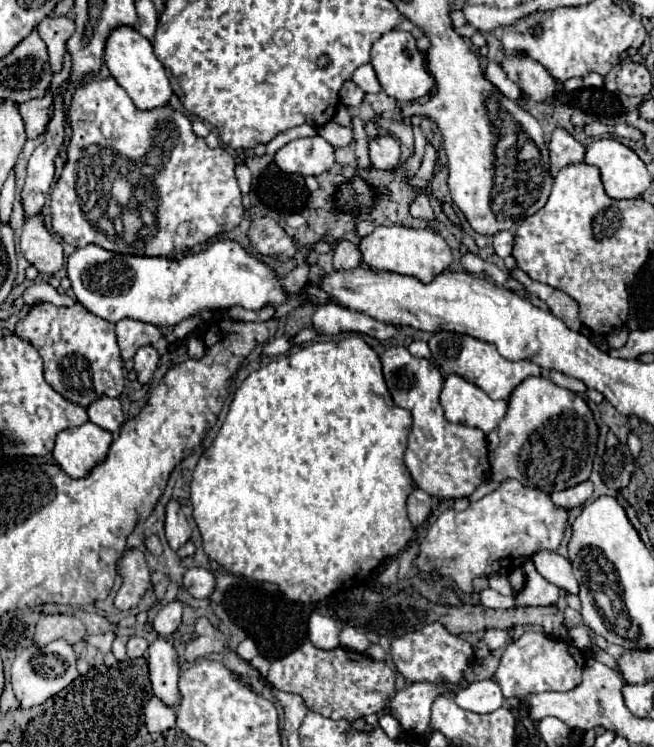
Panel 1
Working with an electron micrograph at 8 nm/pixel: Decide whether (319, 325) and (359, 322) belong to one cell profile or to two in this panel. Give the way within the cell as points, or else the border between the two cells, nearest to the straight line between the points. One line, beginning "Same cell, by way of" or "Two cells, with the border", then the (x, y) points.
Same cell, by way of (341, 314)

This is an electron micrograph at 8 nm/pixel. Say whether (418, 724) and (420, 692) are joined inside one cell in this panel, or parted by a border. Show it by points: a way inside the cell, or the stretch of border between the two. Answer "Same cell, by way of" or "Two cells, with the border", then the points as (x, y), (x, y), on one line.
Same cell, by way of (423, 708)

